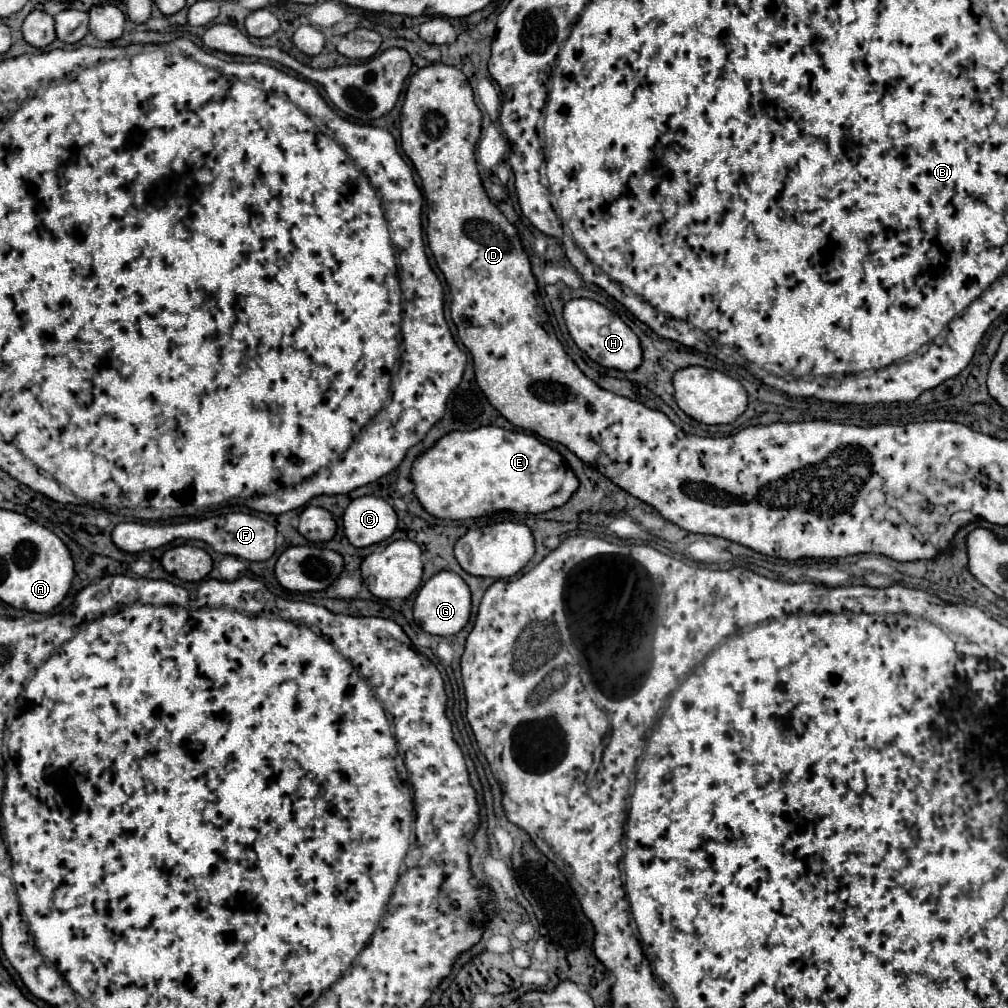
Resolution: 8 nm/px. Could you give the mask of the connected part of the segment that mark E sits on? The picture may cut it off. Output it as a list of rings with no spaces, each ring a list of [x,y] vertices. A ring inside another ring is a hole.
[[[498,426],[442,436],[414,460],[410,480],[424,510],[450,520],[480,518],[500,510],[540,514],[564,506],[578,488],[578,478],[556,450],[532,434]],[[542,462],[550,462],[552,470],[542,470]]]

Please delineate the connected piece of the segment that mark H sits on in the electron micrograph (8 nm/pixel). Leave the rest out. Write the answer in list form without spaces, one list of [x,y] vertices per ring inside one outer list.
[[[586,298],[570,300],[564,306],[564,320],[566,320],[566,328],[568,328],[570,336],[574,338],[574,342],[578,344],[578,348],[584,350],[600,366],[616,368],[622,372],[632,372],[642,364],[642,348],[640,348],[638,336],[620,320],[620,316],[616,312],[608,310],[606,306],[602,306],[594,300],[586,300]]]

